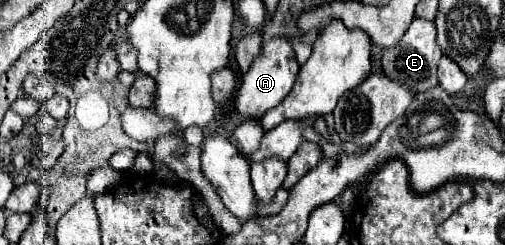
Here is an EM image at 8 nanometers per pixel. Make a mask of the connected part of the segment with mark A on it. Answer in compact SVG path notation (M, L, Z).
M283 36L271 38L269 42L263 44L259 56L251 62L251 68L243 74L243 84L235 98L237 112L245 118L259 120L267 110L279 106L287 98L287 94L291 92L291 88L295 84L297 72L299 72L299 64L297 64L297 58L295 58L295 52L293 52L289 40Z

